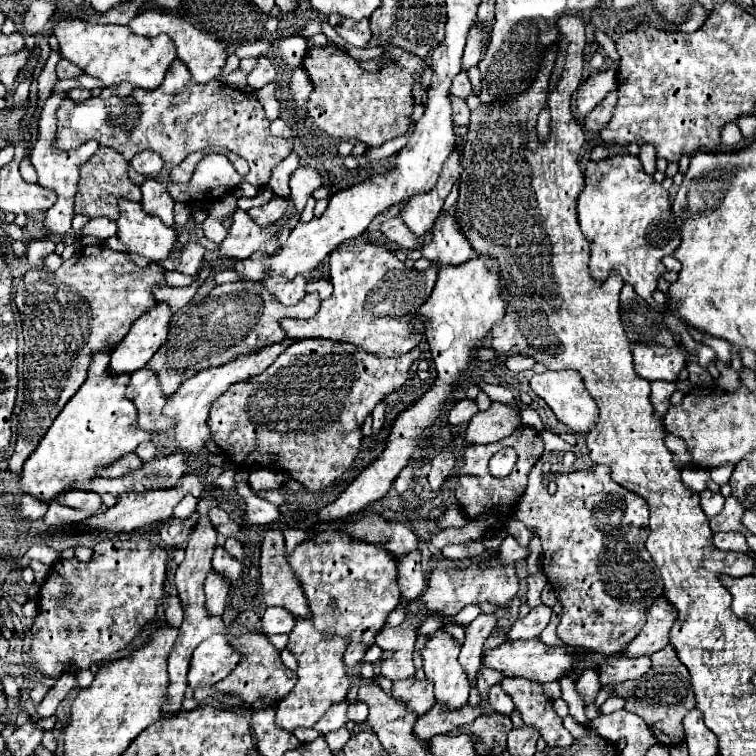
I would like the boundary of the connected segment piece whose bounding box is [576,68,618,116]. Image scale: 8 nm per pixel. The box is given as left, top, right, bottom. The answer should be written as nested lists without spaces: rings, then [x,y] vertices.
[[[610,68],[606,72],[598,72],[590,76],[578,90],[576,90],[576,106],[582,116],[586,116],[598,102],[604,100],[604,96],[616,88],[616,70]]]

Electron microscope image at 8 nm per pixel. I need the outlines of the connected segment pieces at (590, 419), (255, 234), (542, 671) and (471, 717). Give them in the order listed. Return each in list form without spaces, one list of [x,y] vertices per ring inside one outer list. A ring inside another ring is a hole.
[[[546,370],[542,374],[534,374],[530,378],[530,388],[534,390],[534,394],[538,398],[542,398],[550,408],[552,412],[556,414],[556,418],[566,424],[568,428],[572,428],[574,432],[588,432],[596,420],[598,420],[598,408],[592,400],[592,396],[586,392],[586,386],[584,386],[584,380],[578,372],[574,370],[560,370],[560,372],[552,372],[552,370]]]
[[[236,210],[234,224],[228,230],[228,236],[224,238],[224,242],[220,244],[220,254],[226,258],[238,258],[238,260],[246,260],[254,252],[266,252],[268,256],[274,256],[274,252],[280,248],[278,244],[280,230],[282,230],[282,224],[278,222],[262,228],[246,212]]]
[[[538,638],[534,640],[516,640],[516,642],[504,642],[500,648],[488,650],[482,656],[482,664],[494,670],[504,672],[506,676],[520,676],[520,678],[528,678],[528,680],[536,680],[536,682],[554,682],[562,676],[568,676],[574,670],[574,664],[578,662],[578,656],[566,648],[566,646],[548,646],[544,642],[540,642]]]
[[[434,704],[434,708],[416,722],[414,734],[420,740],[430,740],[432,736],[448,734],[460,726],[468,726],[482,714],[484,714],[482,706],[466,704],[466,708],[458,708],[458,712],[450,712],[450,708],[438,708],[438,704]]]

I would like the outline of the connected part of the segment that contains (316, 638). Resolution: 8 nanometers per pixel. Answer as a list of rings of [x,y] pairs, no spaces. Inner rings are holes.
[[[310,618],[306,620],[296,620],[294,630],[290,632],[290,642],[288,642],[288,650],[296,656],[298,660],[298,682],[292,688],[290,696],[286,696],[284,700],[278,702],[276,708],[276,724],[288,732],[292,732],[294,728],[312,728],[322,716],[324,712],[346,698],[348,690],[350,690],[350,680],[344,672],[344,652],[348,648],[348,640],[336,634],[328,634],[328,632],[318,632],[312,624]]]

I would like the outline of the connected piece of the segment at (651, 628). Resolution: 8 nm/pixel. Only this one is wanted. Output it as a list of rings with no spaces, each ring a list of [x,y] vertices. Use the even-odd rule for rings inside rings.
[[[658,598],[656,604],[650,606],[648,610],[648,620],[640,634],[618,654],[626,658],[636,658],[644,654],[654,654],[660,648],[664,648],[670,640],[670,628],[676,620],[676,612],[672,610],[672,604],[666,602],[666,598]]]

